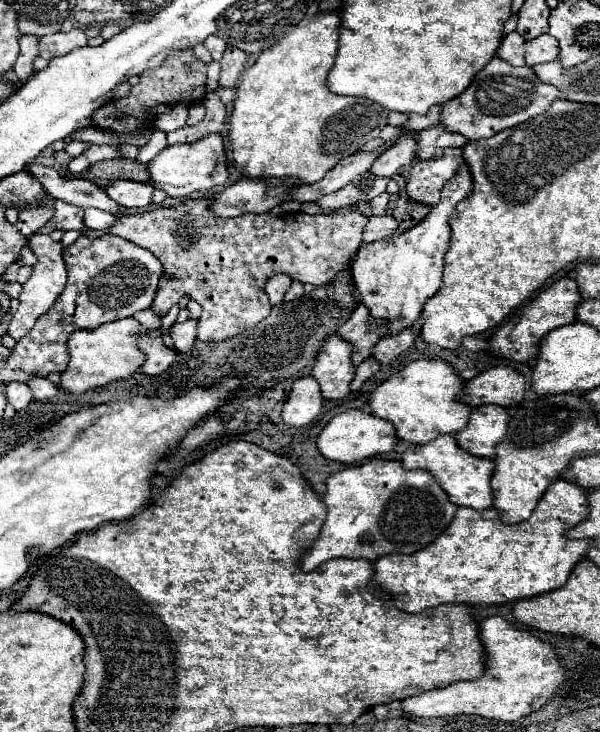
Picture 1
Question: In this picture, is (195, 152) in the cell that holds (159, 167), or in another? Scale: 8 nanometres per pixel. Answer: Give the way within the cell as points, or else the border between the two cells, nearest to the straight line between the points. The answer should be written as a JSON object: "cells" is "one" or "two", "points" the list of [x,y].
{"cells":"one","points":[[178,167]]}

